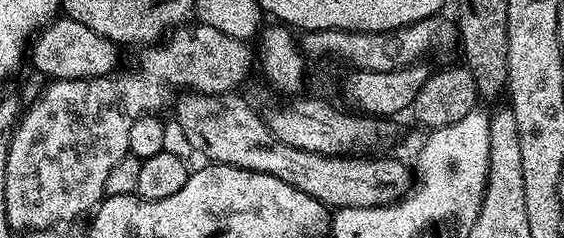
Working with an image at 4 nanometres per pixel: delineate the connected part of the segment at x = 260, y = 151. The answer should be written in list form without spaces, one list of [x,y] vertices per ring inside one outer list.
[[[184,91],[174,101],[175,120],[187,139],[187,144],[195,152],[207,156],[208,161],[217,164],[232,164],[245,170],[253,170],[261,174],[273,174],[273,178],[281,178],[281,182],[289,182],[297,190],[317,198],[326,204],[328,209],[334,210],[345,206],[381,206],[391,204],[394,200],[400,200],[411,191],[413,172],[399,160],[371,160],[375,158],[363,158],[367,160],[349,160],[347,156],[322,156],[309,150],[301,150],[281,142],[270,130],[267,129],[267,121],[259,116],[239,97],[239,94],[224,94],[221,96],[206,96],[200,92]]]

